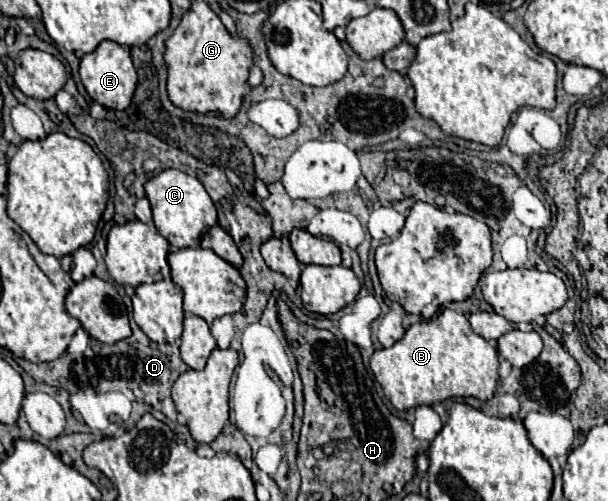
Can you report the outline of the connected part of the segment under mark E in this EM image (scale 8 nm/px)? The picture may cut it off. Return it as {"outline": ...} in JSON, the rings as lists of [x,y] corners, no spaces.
{"outline":[[[109,40],[101,42],[97,46],[97,50],[93,50],[91,54],[85,54],[81,58],[79,72],[81,72],[81,82],[93,102],[99,102],[101,106],[105,106],[109,110],[125,110],[131,104],[131,98],[137,88],[137,72],[135,72],[129,52],[123,46],[109,42]]]}

